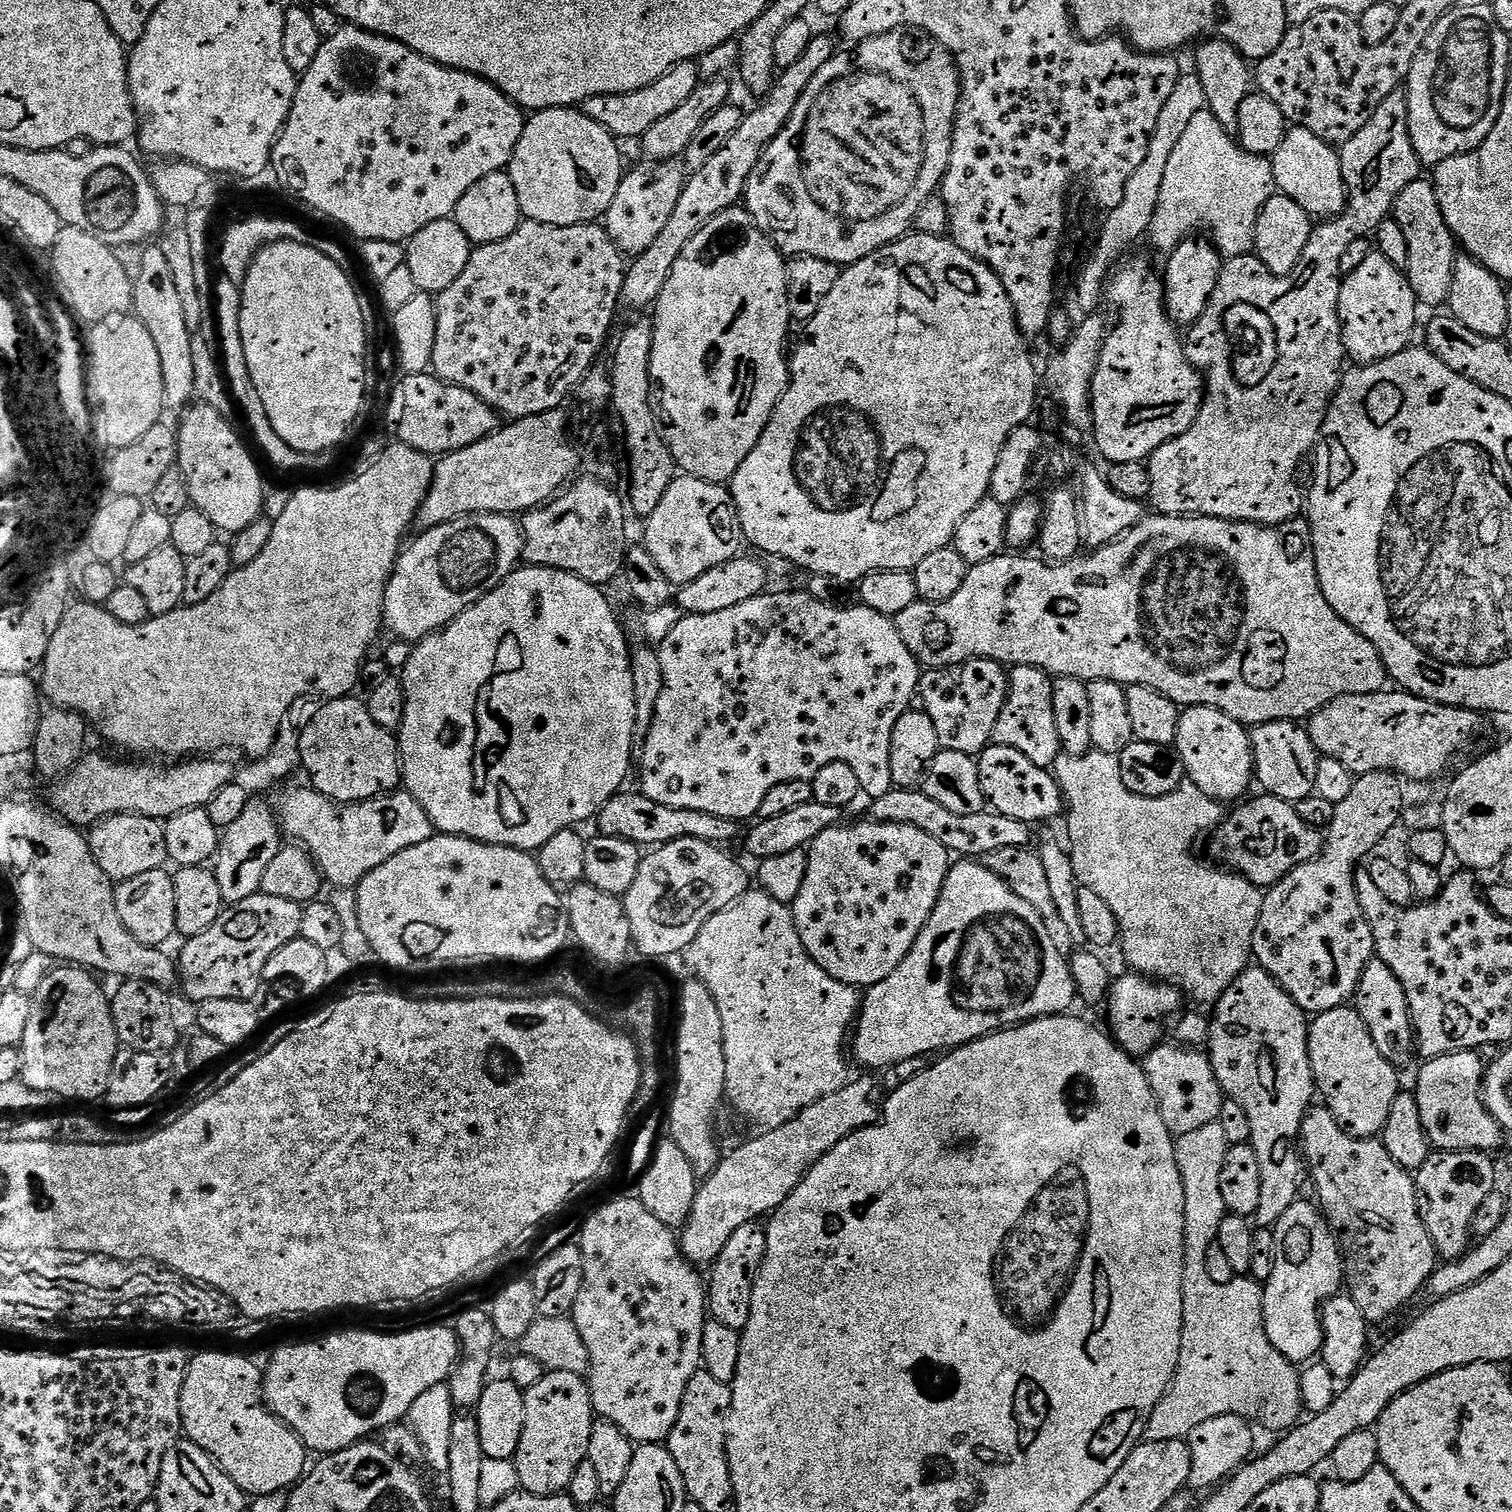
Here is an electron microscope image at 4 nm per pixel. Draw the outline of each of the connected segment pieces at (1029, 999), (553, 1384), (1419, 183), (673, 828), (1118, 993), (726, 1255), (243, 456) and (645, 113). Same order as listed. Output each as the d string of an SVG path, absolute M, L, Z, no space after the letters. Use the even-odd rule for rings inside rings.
M964 858L956 863L949 867L938 902L934 906L922 934L918 934L910 954L906 954L906 958L902 958L902 962L898 962L894 974L882 978L882 982L873 984L863 993L858 1019L854 1025L854 1039L851 1041L850 1048L851 1051L852 1048L856 1051L857 1062L865 1064L868 1068L883 1070L898 1062L906 1062L906 1058L918 1058L919 1056L940 1054L945 1050L961 1048L964 1044L981 1040L992 1032L1001 1032L1003 1028L1015 1028L1017 1024L1024 1024L1027 1020L1036 1020L1039 1016L1059 1016L1067 1013L1071 1009L1068 1007L1071 1006L1072 1000L1077 999L1076 983L1072 977L1069 957L1060 953L1060 948L1056 945L1051 930L1048 929L1049 921L1034 906L1030 906L1029 902L1020 898L1002 878L992 873L983 862Z
M545 1371L542 1382L524 1389L524 1401L526 1422L522 1426L522 1442L518 1442L514 1457L521 1489L535 1496L567 1493L574 1470L588 1459L594 1419L588 1381L578 1374Z
M1421 178L1410 182L1396 199L1394 219L1400 224L1409 242L1409 262L1406 275L1417 301L1424 304L1447 305L1450 286L1454 278L1454 266L1458 255L1456 236L1442 218L1442 206L1438 206L1438 194L1431 179Z
M628 791L617 792L610 802L606 802L606 806L602 806L598 813L599 835L617 836L641 846L669 844L678 838L698 838L702 842L728 846L731 840L739 841L745 835L745 825L739 820L702 814L702 810L678 810L674 806L662 806L662 802L654 802L639 791Z
M1139 974L1127 975L1122 977L1117 984L1115 981L1111 985L1106 997L1106 1005L1108 1004L1108 1025L1106 1028L1121 1050L1127 1052L1129 1056L1143 1058L1165 1039L1164 1023L1168 1019L1171 1021L1181 1011L1182 993L1180 989L1155 978Z
M763 1223L738 1226L738 1230L730 1234L726 1246L722 1246L722 1254L718 1254L716 1261L710 1265L712 1277L706 1280L706 1299L711 1319L722 1322L722 1326L730 1326L730 1330L743 1333L746 1322L750 1322L754 1286L760 1277L760 1267L767 1249L768 1229Z
M197 403L183 413L184 421L178 424L178 450L176 459L182 474L186 478L186 486L190 486L190 498L193 505L214 522L221 533L235 534L250 522L261 519L264 508L264 480L260 477L260 468L256 465L257 457L248 453L240 436L231 428L229 417L218 414L209 404Z
M687 60L681 64L675 64L665 76L658 78L658 82L650 82L642 90L634 90L626 94L602 94L590 98L582 105L582 110L598 126L602 126L610 135L619 138L621 141L642 138L654 122L666 118L673 110L678 110L690 94L702 83L699 67L693 61ZM624 139L624 140L623 140Z

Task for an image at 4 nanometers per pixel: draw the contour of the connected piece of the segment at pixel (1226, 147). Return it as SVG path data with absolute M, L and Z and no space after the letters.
M1202 111L1186 125L1174 154L1170 154L1162 190L1158 190L1158 208L1154 210L1150 240L1160 248L1171 250L1193 235L1194 230L1200 230L1196 228L1209 228L1212 231L1210 239L1219 248L1221 257L1247 256L1256 247L1258 214L1276 191L1271 159L1245 152L1233 133L1227 132L1212 112Z

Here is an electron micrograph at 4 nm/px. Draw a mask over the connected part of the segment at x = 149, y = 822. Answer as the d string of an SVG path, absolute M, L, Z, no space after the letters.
M133 812L107 816L97 824L91 825L86 835L90 854L94 854L94 862L98 862L102 874L106 874L106 878L112 881L113 885L146 874L149 870L164 868L169 863L164 826L154 818L146 818Z

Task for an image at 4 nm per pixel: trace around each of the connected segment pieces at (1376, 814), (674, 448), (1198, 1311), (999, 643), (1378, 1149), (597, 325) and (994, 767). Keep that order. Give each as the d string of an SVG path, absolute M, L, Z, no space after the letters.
M1371 772L1356 777L1350 795L1331 809L1332 821L1328 824L1328 836L1326 832L1323 837L1319 856L1302 866L1292 868L1290 874L1286 874L1264 892L1262 910L1258 914L1258 922L1252 935L1252 955L1255 963L1265 968L1306 1014L1319 1014L1345 1007L1355 997L1358 982L1366 966L1374 958L1374 934L1358 902L1356 863L1375 853L1375 848L1383 842L1384 836L1391 834L1395 824L1401 823L1406 807L1403 786L1405 787L1401 777L1395 772Z
M737 206L737 207L735 207L735 208L727 208L727 210L726 210L726 211L724 211L724 212L723 212L723 213L722 213L722 214L718 214L718 218L710 218L710 222L706 222L706 226L702 226L702 230L698 230L698 234L694 234L694 238L690 238L690 242L686 242L686 250L682 250L682 254L678 254L678 262L674 262L674 270L670 270L670 278L666 278L666 286L662 286L662 294L661 294L661 295L660 295L660 297L659 297L659 298L658 298L658 299L656 299L656 303L655 303L655 305L654 305L654 313L655 313L655 312L656 312L656 316L655 316L655 315L653 315L653 316L652 316L652 317L651 317L651 321L652 321L652 333L653 333L653 334L654 334L654 346L653 346L653 347L652 347L652 353L651 353L651 354L650 354L650 374L651 374L651 375L652 375L652 383L653 383L653 385L654 385L654 388L655 388L655 391L656 391L656 392L657 392L657 393L658 393L658 416L659 416L659 419L660 419L660 420L661 420L661 421L662 421L662 423L661 423L661 425L660 425L660 433L662 433L662 435L664 435L664 441L665 441L665 442L666 442L666 446L667 446L667 447L668 447L668 449L669 449L669 450L670 450L670 454L671 454L671 455L672 455L672 456L673 456L673 457L674 457L674 458L675 458L675 460L676 460L676 467L677 467L677 469L679 469L679 471L680 471L680 472L681 472L681 473L683 473L683 475L686 475L686 476L693 476L693 477L694 477L694 478L702 478L702 479L703 479L703 480L705 480L705 481L706 481L706 482L710 482L710 483L711 483L711 484L723 484L723 485L727 485L727 484L728 484L728 483L729 483L729 482L730 482L730 481L732 481L732 479L733 479L733 478L734 478L734 474L738 474L738 466L742 466L742 462L746 462L746 457L747 457L747 456L748 456L748 455L750 455L750 450L754 450L754 446L758 446L758 438L762 438L762 430L766 430L766 426L767 426L767 425L768 425L768 423L769 423L769 422L770 422L770 418L771 418L771 417L772 417L772 415L773 415L773 414L774 414L774 410L775 410L775 409L776 409L776 407L777 407L777 406L778 406L778 402L779 402L779 401L780 401L780 399L781 399L781 398L782 398L782 394L783 394L783 393L784 393L784 391L785 391L785 390L787 390L787 389L788 389L788 382L789 382L789 379L790 379L790 364L789 364L789 361L788 361L788 360L787 360L787 359L786 359L786 352L785 352L785 356L784 356L784 343L786 343L786 342L787 342L787 340L788 340L788 324L789 324L789 325L791 325L791 324L792 324L792 323L793 323L793 318L792 318L792 311L791 311L791 310L790 310L790 306L789 306L789 305L788 305L788 266L787 266L787 263L786 263L786 257L785 257L785 255L784 255L784 253L783 253L783 252L781 252L781 251L780 251L780 249L779 249L779 248L777 248L777 247L776 247L776 245L775 245L775 243L774 243L774 241L773 241L773 239L772 239L772 237L770 237L770 236L768 236L768 235L766 235L766 234L765 234L765 232L763 232L763 231L762 231L762 230L761 230L761 229L760 229L760 227L759 227L759 226L757 226L757 224L756 224L756 223L755 223L755 222L754 222L754 218L753 218L753 217L752 217L752 216L751 216L751 214L750 214L750 213L748 213L748 210L747 210L747 207L744 207L744 206Z
M1217 1122L1208 1126L1202 1126L1198 1130L1190 1130L1190 1134L1182 1134L1181 1136L1175 1137L1175 1141L1178 1174L1182 1174L1182 1190L1186 1194L1186 1210L1184 1211L1184 1273L1182 1274L1184 1325L1182 1326L1180 1361L1176 1367L1176 1376L1172 1380L1172 1383L1168 1385L1168 1391L1164 1393L1164 1397L1160 1399L1158 1406L1154 1406L1154 1414L1150 1414L1148 1428L1144 1431L1144 1440L1149 1440L1150 1442L1187 1440L1190 1430L1195 1430L1198 1426L1202 1426L1202 1422L1208 1421L1209 1418L1218 1418L1221 1414L1247 1416L1249 1421L1255 1422L1257 1425L1260 1423L1262 1427L1269 1428L1270 1431L1276 1432L1275 1434L1283 1434L1287 1432L1288 1429L1295 1428L1297 1424L1301 1423L1306 1409L1302 1402L1300 1372L1298 1371L1297 1365L1288 1361L1288 1359L1273 1346L1270 1342L1270 1338L1266 1334L1266 1326L1264 1325L1264 1290L1261 1281L1251 1278L1237 1278L1225 1284L1219 1284L1210 1278L1210 1274L1206 1274L1206 1250L1210 1250L1210 1246L1215 1244L1218 1226L1222 1226L1222 1218L1226 1215L1224 1203L1222 1202L1221 1179L1222 1166L1226 1163L1226 1154L1230 1147L1228 1139L1226 1138L1225 1132L1222 1130L1222 1126Z
M1145 515L1132 529L1110 544L1099 545L1087 556L1081 554L1072 560L1049 562L1047 559L1031 560L1024 554L1001 554L990 562L973 564L966 574L966 582L954 598L941 604L917 600L914 606L895 616L896 629L902 634L902 642L916 655L925 669L951 668L953 664L979 658L995 660L998 664L1015 666L1033 664L1049 676L1069 676L1082 681L1109 680L1115 684L1141 684L1158 690L1177 706L1204 704L1217 708L1245 726L1255 726L1279 720L1307 721L1315 712L1322 710L1334 698L1354 694L1374 694L1385 691L1390 677L1384 668L1378 650L1354 626L1350 626L1326 602L1322 586L1318 582L1316 559L1312 553L1312 528L1307 519L1288 520L1285 524L1251 524L1241 520L1223 520L1209 516L1161 516Z
M1316 1106L1308 1113L1300 1131L1302 1156L1312 1167L1310 1179L1316 1184L1316 1200L1333 1232L1339 1234L1344 1258L1344 1283L1347 1295L1358 1302L1369 1325L1376 1326L1400 1312L1416 1295L1425 1291L1432 1271L1438 1267L1436 1248L1420 1217L1416 1181L1407 1168L1398 1166L1379 1139L1363 1140L1352 1136L1332 1116L1329 1108Z
M522 222L510 238L473 247L466 270L435 297L438 335L431 371L447 384L478 394L512 422L561 407L599 361L620 308L625 271L624 253L600 222L574 226Z
M992 744L980 753L976 765L984 799L991 811L1001 812L1006 818L1018 818L1018 822L1026 822L1029 826L1052 820L1065 811L1064 795L1055 775L1047 768L1034 766L1026 754L1010 750L1010 746Z

